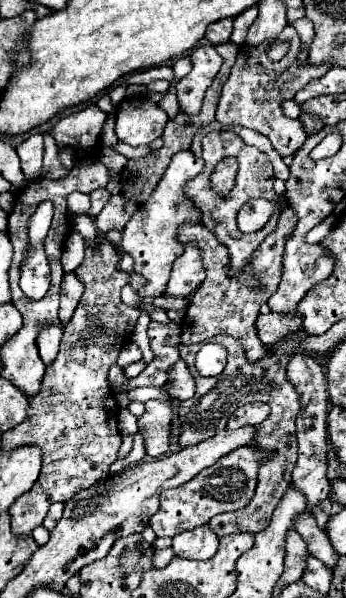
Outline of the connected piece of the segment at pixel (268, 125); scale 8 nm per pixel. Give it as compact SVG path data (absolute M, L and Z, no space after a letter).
M286 25L282 29L282 33L276 37L276 41L286 41L290 45L286 57L280 61L272 61L268 57L266 51L268 51L270 43L240 49L238 59L232 67L228 81L224 83L224 89L222 89L218 107L216 107L216 121L220 121L226 127L242 125L242 127L248 127L248 129L254 129L254 131L266 135L270 139L270 143L274 145L274 149L282 157L286 157L286 155L294 155L304 145L304 141L308 139L308 133L306 133L306 129L302 129L302 121L284 117L280 103L284 103L286 99L292 99L296 95L296 91L302 89L308 81L322 77L330 69L330 65L310 67L308 63L298 65L294 61L298 49L300 49L300 39L292 25Z

